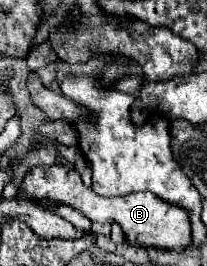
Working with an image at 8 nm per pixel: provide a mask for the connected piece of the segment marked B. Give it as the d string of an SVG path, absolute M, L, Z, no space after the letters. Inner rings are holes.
M53 164L53 166L37 166L29 170L23 176L23 182L17 190L19 200L53 200L55 204L61 206L71 206L73 210L81 212L87 216L91 222L99 224L119 224L123 230L123 236L131 246L137 248L151 248L153 244L165 244L167 248L187 248L191 242L191 226L189 226L189 216L183 208L169 206L161 198L149 194L149 192L137 192L137 194L127 194L127 196L117 196L117 198L103 198L97 196L91 188L87 188L77 170L65 168L63 164Z

